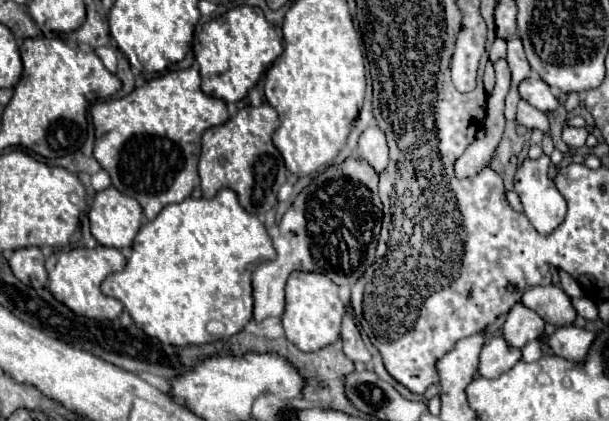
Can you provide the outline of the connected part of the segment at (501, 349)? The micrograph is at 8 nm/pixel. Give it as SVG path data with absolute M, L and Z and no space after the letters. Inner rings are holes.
M493 336L481 350L479 356L479 376L485 378L497 378L503 372L511 370L521 360L521 352L507 346L503 336Z

